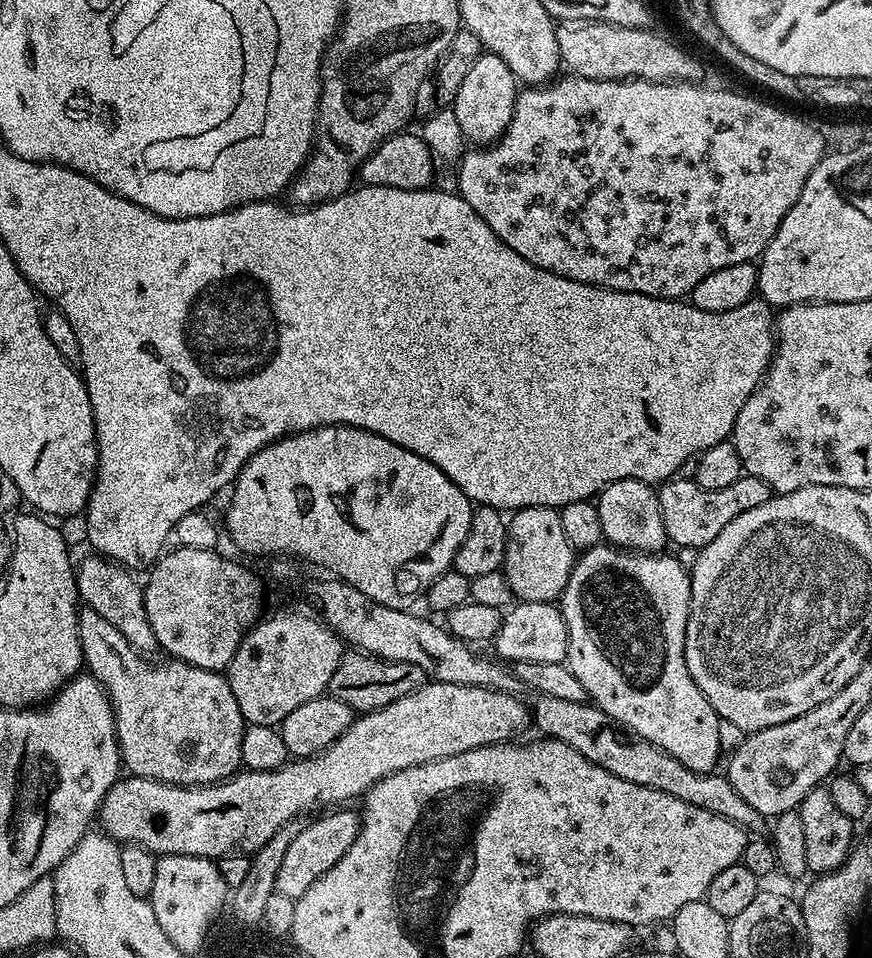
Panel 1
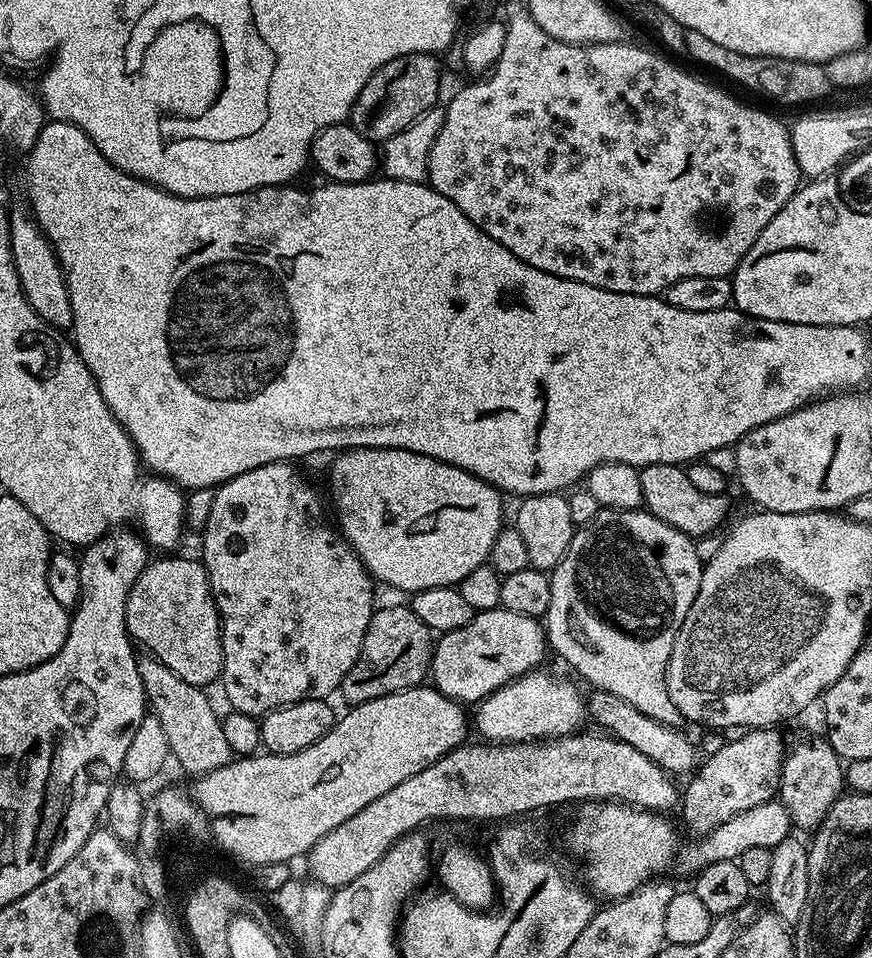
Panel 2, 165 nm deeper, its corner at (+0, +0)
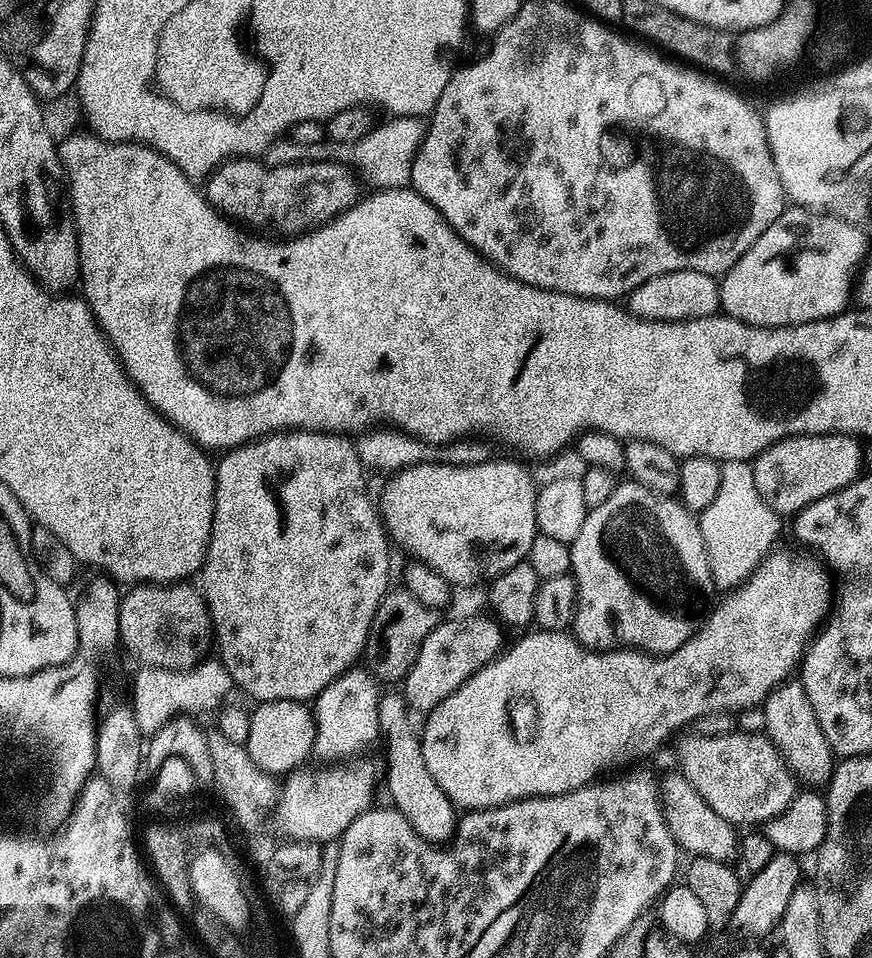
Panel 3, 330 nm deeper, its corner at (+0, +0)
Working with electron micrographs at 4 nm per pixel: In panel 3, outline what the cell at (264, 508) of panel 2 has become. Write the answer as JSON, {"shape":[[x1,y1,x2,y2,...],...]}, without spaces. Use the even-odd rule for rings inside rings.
{"shape":[[289,430,287,432,274,432,267,436,259,437,250,444,241,444,239,448,234,448,223,453,224,456,215,465,216,469,216,497,214,498,214,518,212,519,212,537,208,543,208,549,204,555,204,564,198,573,198,584,202,589,202,595,205,602,208,603,208,616,212,620,212,630,214,633,214,648,218,653,220,663,224,664,226,671,232,679,233,685,237,689,241,688,248,696,253,696,253,701,263,702,266,700,298,700,301,702,315,701,316,695,322,690,326,690,326,686,330,686,330,682,334,682,334,678,338,678,343,672,348,671,363,657,364,650,368,646,368,635,372,629,374,622,374,614,378,610,378,606,382,602,382,598,390,591,390,583,388,584,388,575,392,572,392,556,388,553,390,549,390,537,385,529,383,519,378,511,377,505,374,503,374,496,368,493,368,484,364,481,366,469,360,462,360,454,356,451,356,445,347,435,339,432,305,432,303,430]]}

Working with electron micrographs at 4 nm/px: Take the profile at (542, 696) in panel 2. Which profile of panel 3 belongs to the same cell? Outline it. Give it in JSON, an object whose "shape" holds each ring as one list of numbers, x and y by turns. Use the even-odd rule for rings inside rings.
{"shape":[[779,550,769,552,743,584,731,589,725,595,728,597,721,604,719,601,709,611,697,632,678,650,667,654,641,654,636,650,589,650,567,631,525,631,521,635,525,635,521,640,516,640,513,644,511,641,495,660,491,660,482,670,475,672,467,682,458,686,458,690,454,690,454,694,450,694,450,698,446,698,434,711,427,713,425,720,428,721,425,722,424,728,422,724,420,745,422,754,426,758,426,766,430,774,434,774,434,782,442,786,442,790,460,810,497,808,503,804,509,804,511,800,566,794,570,790,578,790,583,784,593,783,597,778,611,773,608,772,611,768,620,768,623,764,632,764,635,760,644,760,647,756,654,755,671,738,672,732,679,733,681,731,679,728,683,724,690,723,691,720,693,723,699,721,702,716,735,714,741,712,743,708,763,705,773,688,784,683,797,671,800,661,804,659,804,652,812,643,812,637,824,623,834,603,834,584,827,567,819,559,808,556,795,556,792,552,779,552]]}

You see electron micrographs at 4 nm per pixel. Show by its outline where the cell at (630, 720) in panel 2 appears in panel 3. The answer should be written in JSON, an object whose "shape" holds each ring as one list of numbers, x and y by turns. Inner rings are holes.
{"shape":[[733,730,717,736,683,736,679,737,680,745,676,748,676,760,680,763,677,764,678,771,690,782,690,786,694,786,694,790,698,790,698,794,702,794,702,798,706,798,706,806,710,806,714,814,722,814,726,822,734,826,763,826,792,805,798,791,798,781,764,732,750,734]]}

